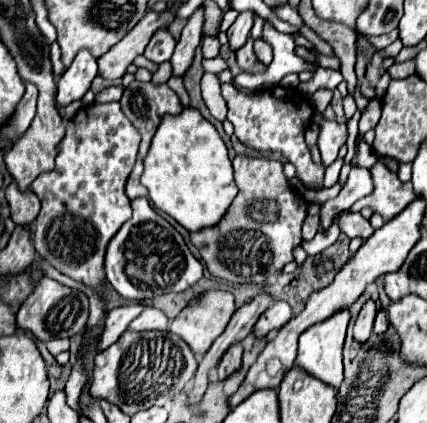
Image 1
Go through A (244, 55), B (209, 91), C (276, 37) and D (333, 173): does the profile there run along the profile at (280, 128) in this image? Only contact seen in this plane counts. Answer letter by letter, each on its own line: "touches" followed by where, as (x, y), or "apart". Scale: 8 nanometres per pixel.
A: apart
B: touches (224, 100)
C: touches (266, 88)
D: touches (322, 179)

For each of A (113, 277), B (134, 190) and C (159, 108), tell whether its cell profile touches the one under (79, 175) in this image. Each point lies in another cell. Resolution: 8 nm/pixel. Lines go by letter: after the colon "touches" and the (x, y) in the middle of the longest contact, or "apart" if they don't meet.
A: touches (113, 236)
B: touches (127, 180)
C: touches (133, 127)

